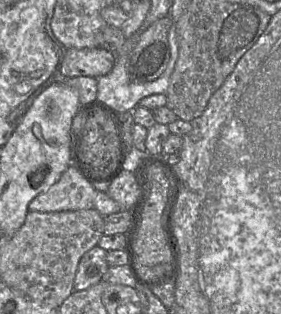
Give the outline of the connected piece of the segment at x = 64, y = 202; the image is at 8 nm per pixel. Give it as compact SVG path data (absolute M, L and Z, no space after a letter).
M71 165L55 184L29 203L28 209L37 212L92 209L97 192L92 183Z

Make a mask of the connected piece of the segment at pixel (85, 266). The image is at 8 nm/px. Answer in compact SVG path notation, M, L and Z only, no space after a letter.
M96 245L87 251L79 261L73 290L82 291L101 281L108 271L107 251Z

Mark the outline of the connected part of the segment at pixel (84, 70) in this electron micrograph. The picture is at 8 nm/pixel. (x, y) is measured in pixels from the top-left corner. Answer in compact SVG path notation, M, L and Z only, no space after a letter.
M67 48L63 51L58 68L61 79L88 76L98 78L109 74L115 64L116 55L102 48Z

